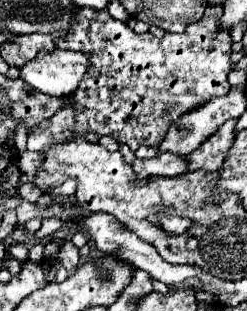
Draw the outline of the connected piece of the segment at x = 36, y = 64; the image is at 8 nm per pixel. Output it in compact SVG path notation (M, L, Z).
M63 51L37 55L21 67L21 79L45 95L71 95L77 91L85 71L89 69L89 55L83 51Z

